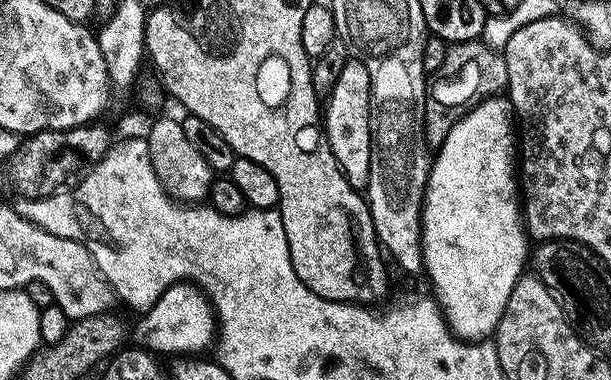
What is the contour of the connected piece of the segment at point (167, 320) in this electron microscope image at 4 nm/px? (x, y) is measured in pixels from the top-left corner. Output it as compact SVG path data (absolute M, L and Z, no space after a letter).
M189 282L175 284L155 303L139 326L140 343L152 353L188 357L204 355L217 340L218 321L215 309L202 289Z

